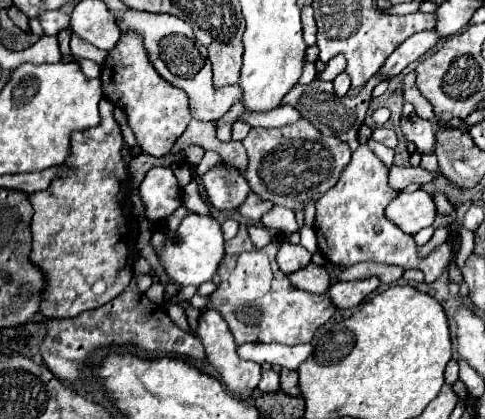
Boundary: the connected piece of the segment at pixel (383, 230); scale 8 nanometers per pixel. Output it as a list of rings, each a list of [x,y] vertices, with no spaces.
[[[361,144],[353,152],[353,158],[343,170],[339,182],[323,194],[323,200],[317,202],[315,234],[319,250],[335,266],[353,266],[357,262],[371,260],[395,264],[405,270],[419,268],[425,274],[425,282],[431,284],[451,264],[451,244],[441,244],[427,258],[417,256],[417,244],[413,242],[413,236],[407,236],[385,218],[387,204],[397,196],[397,192],[391,190],[387,184],[387,174],[387,166],[373,154],[367,144]]]

